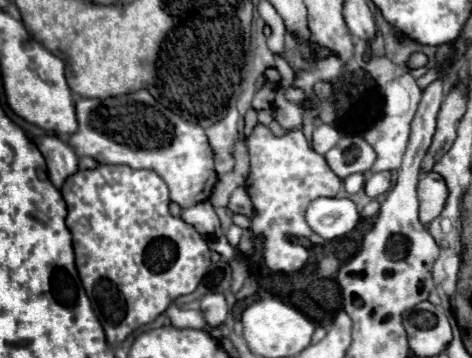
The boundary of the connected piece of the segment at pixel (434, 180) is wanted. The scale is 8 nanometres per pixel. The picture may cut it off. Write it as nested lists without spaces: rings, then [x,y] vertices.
[[[433,171],[419,174],[418,202],[420,202],[422,224],[430,224],[442,212],[446,198],[448,198],[448,188],[440,174]]]

